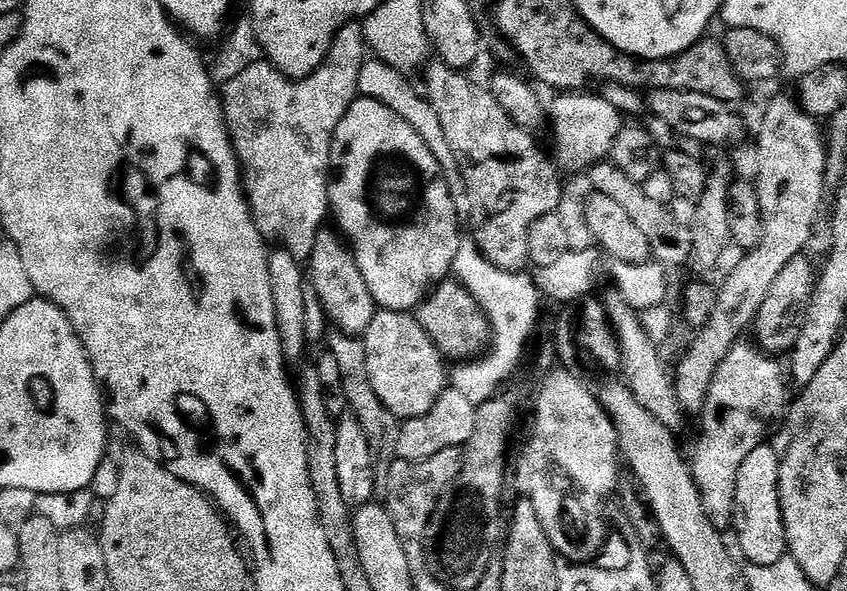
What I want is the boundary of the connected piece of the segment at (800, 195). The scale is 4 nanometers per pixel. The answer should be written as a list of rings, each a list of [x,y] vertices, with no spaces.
[[[795,95],[776,96],[768,104],[764,117],[760,120],[760,129],[756,132],[756,180],[754,187],[758,194],[758,202],[762,206],[762,220],[764,233],[762,242],[756,248],[749,248],[744,256],[732,268],[732,273],[724,280],[724,285],[719,285],[716,294],[714,314],[704,328],[695,333],[688,353],[674,370],[676,393],[678,402],[684,407],[685,413],[703,413],[704,403],[710,390],[710,382],[714,382],[714,374],[718,366],[730,354],[735,344],[741,343],[744,331],[751,329],[756,322],[758,310],[762,310],[762,302],[766,302],[774,281],[782,266],[787,266],[794,258],[805,255],[808,243],[812,240],[812,231],[820,220],[820,211],[824,208],[824,171],[828,168],[828,152],[824,149],[824,136],[820,133],[817,117],[808,116],[800,110],[800,101]]]

